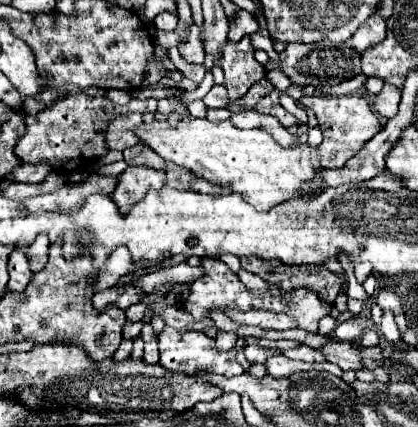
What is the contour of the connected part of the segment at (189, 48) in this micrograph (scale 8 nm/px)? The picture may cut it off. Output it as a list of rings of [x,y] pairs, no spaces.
[[[193,22],[189,27],[188,39],[179,45],[179,52],[187,62],[195,62],[195,64],[203,64],[205,60],[205,50],[203,50],[203,42],[199,38],[199,28]]]

